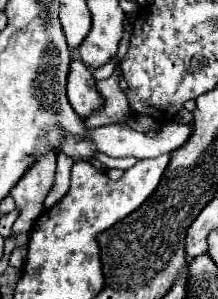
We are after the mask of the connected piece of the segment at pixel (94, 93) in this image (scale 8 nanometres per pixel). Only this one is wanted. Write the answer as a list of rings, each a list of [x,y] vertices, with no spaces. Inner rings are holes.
[[[73,56],[71,60],[71,70],[67,78],[67,96],[73,110],[83,118],[89,118],[93,112],[101,110],[105,104],[105,100],[101,98],[95,86],[95,78],[91,70],[83,66],[79,56]]]

